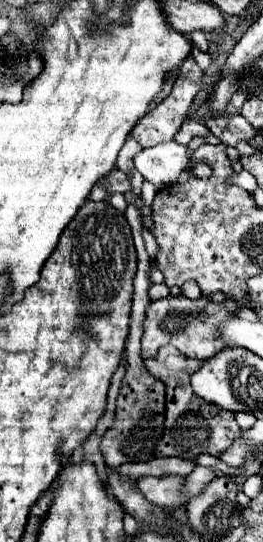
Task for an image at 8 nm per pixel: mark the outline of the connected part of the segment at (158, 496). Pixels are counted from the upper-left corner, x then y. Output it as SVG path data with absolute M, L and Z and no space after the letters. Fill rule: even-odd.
M180 475L142 477L138 479L138 489L150 503L164 509L178 509L178 493L182 493L182 477Z

